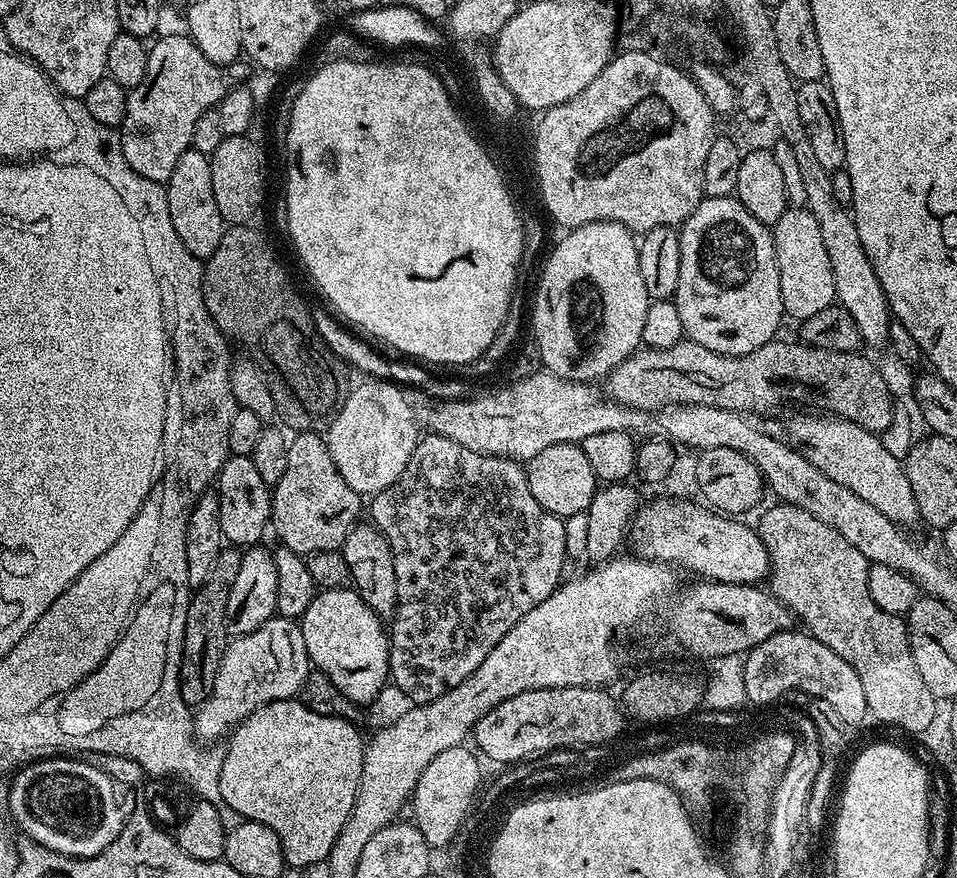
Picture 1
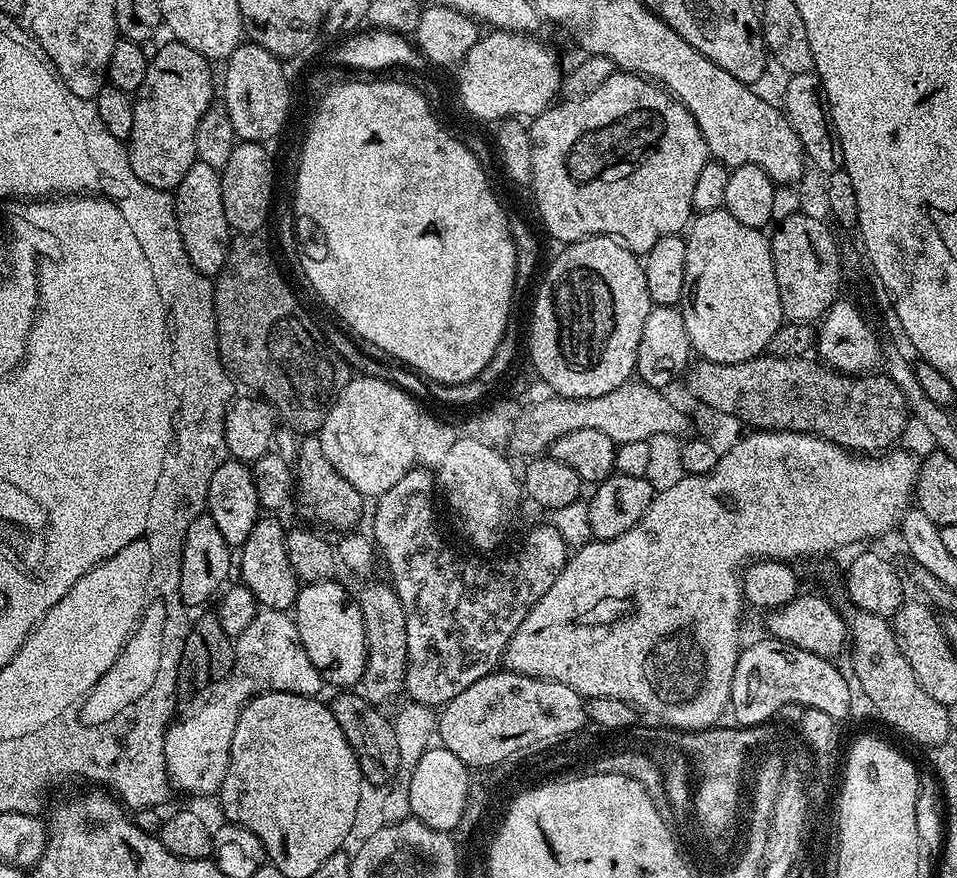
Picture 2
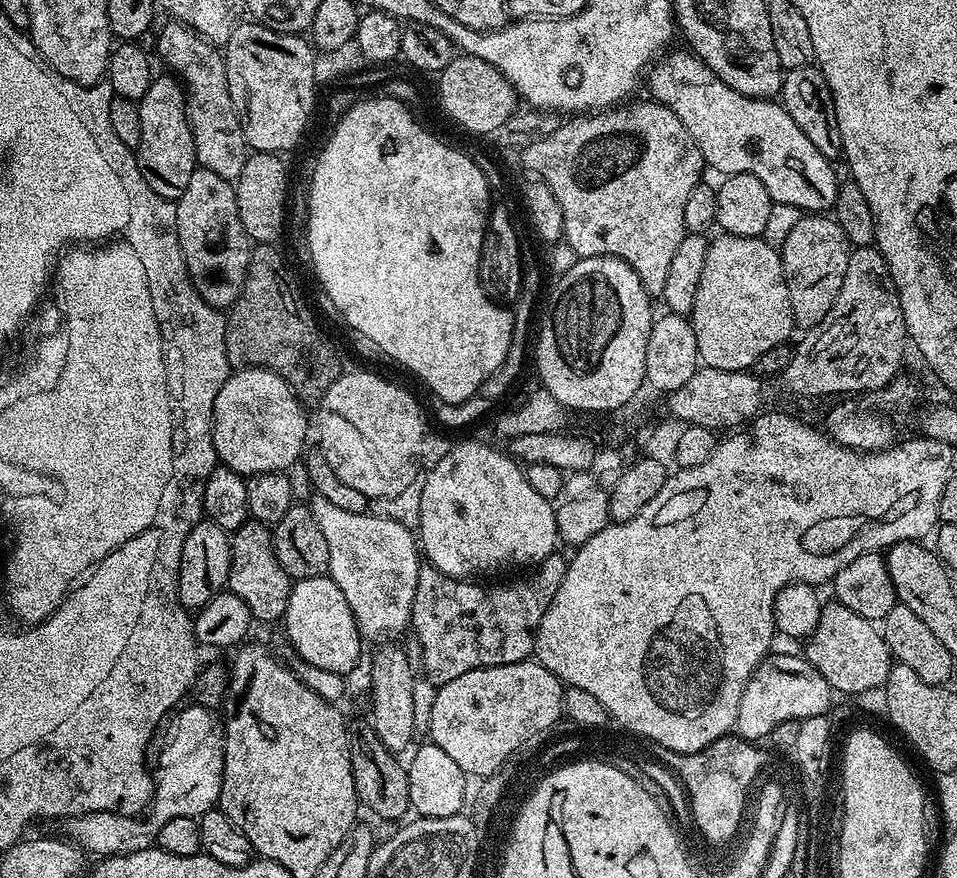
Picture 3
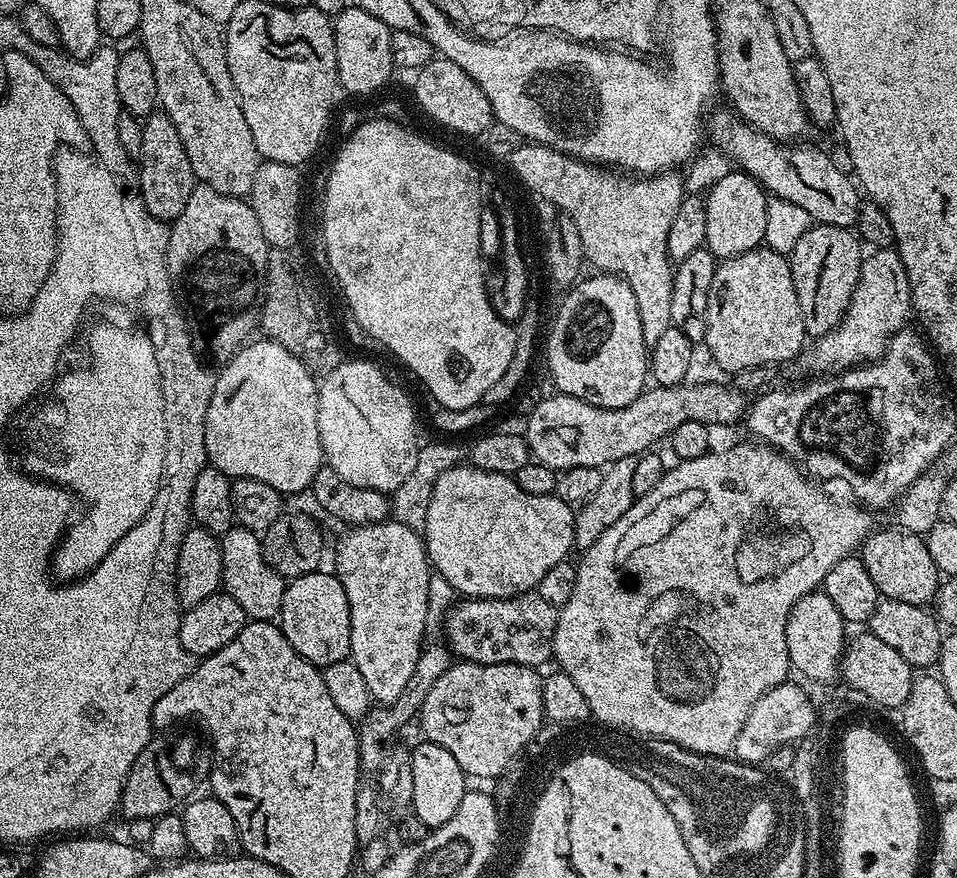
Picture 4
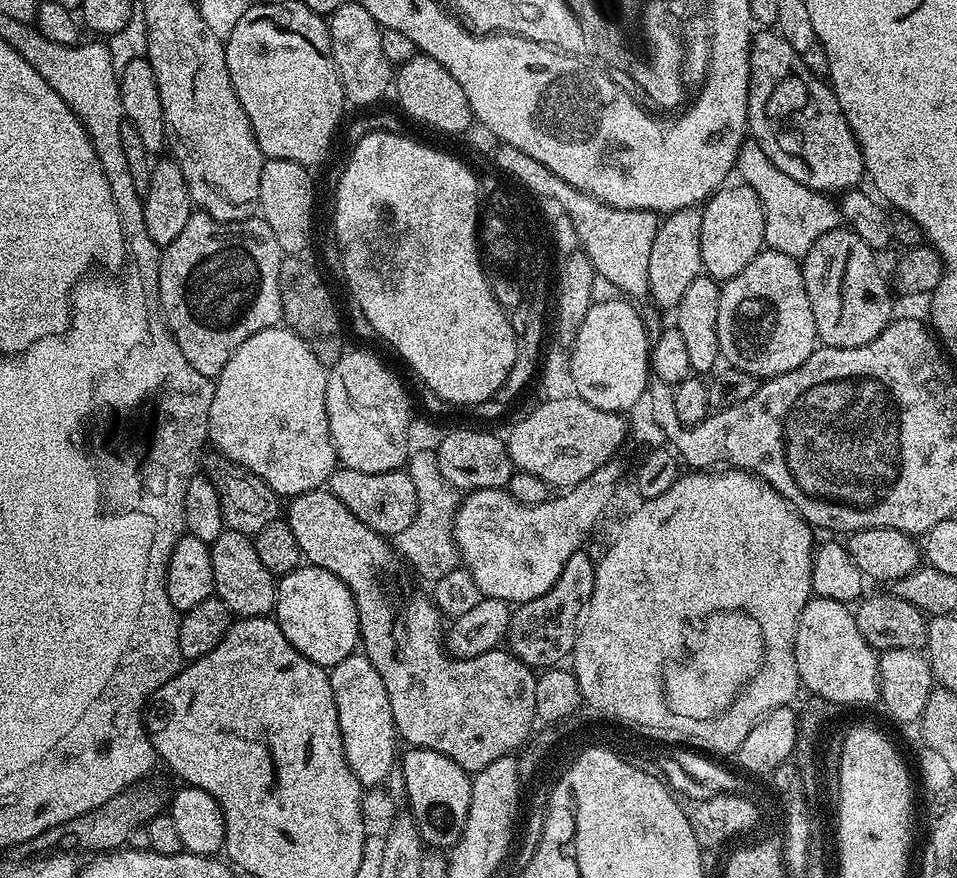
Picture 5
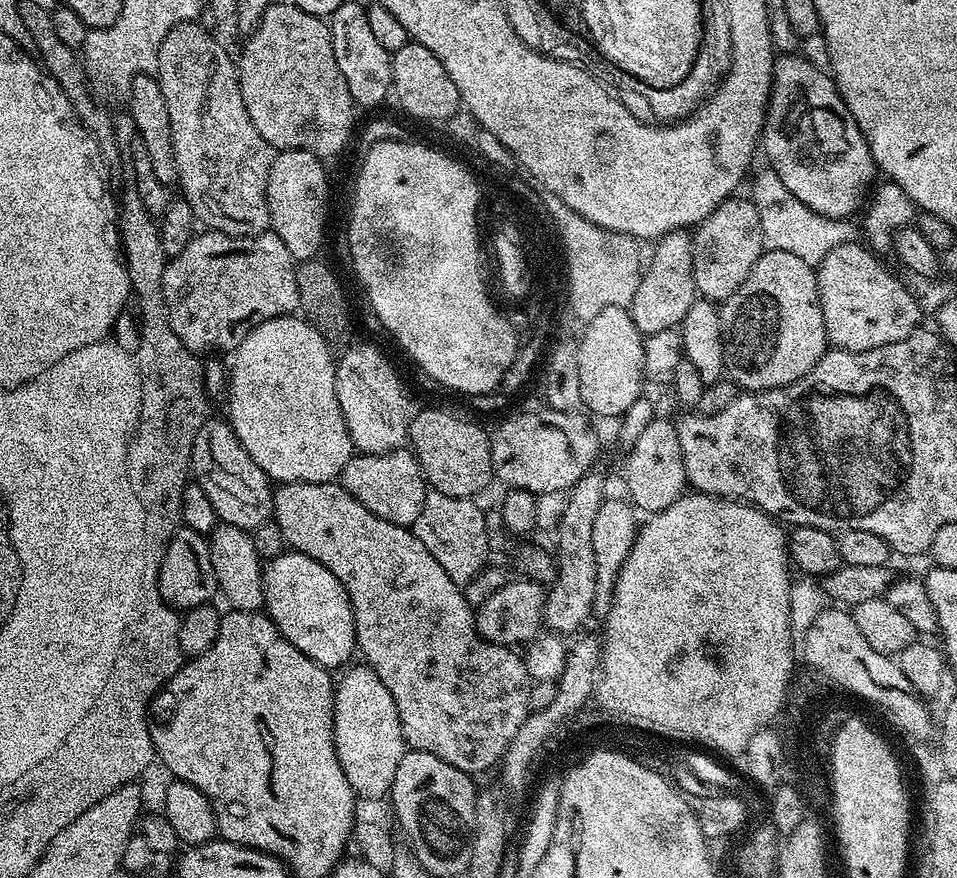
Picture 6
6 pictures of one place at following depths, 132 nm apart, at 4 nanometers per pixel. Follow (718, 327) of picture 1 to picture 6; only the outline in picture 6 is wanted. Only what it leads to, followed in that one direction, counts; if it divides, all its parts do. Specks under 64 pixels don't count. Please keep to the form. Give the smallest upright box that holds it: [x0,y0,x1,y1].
[719,251,829,392]

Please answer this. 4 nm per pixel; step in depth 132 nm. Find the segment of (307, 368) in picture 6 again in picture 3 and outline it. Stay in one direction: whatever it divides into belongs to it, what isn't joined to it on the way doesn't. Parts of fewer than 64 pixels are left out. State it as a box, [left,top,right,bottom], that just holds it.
[212,368,310,478]

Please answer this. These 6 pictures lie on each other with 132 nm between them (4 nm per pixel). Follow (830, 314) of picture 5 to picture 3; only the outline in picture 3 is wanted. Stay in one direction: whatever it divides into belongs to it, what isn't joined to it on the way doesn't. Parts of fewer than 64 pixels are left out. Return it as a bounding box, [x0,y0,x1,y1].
[779,214,850,330]

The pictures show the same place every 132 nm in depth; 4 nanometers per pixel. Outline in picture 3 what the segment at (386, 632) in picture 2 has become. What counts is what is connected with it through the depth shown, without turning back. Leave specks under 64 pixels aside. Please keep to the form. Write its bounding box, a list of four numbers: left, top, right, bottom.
[370,642,418,754]

